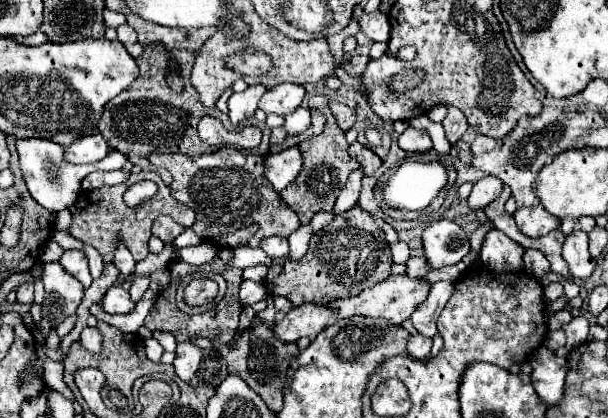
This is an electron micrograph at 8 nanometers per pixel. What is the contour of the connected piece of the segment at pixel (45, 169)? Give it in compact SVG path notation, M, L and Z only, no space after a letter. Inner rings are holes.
M31 137L31 139L17 139L17 153L19 153L19 165L21 165L21 173L23 173L23 181L31 193L31 197L47 207L49 211L57 213L63 209L69 209L71 203L75 203L75 199L79 197L81 191L81 181L85 175L89 175L91 171L113 171L113 169L123 169L123 165L129 161L127 155L119 153L119 151L111 151L103 161L99 161L97 165L73 165L65 161L65 149L59 143L53 143L49 139L39 139L39 137Z

